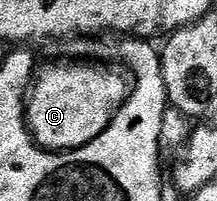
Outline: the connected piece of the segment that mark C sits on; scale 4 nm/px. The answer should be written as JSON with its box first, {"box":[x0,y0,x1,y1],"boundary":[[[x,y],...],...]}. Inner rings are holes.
{"box":[25,62,129,152],"boundary":[[[103,62],[75,63],[79,64],[40,67],[39,77],[36,80],[34,77],[33,87],[25,101],[27,129],[31,131],[36,144],[48,152],[71,152],[74,148],[93,142],[93,138],[101,135],[127,101],[129,80],[118,72],[118,67]]]}

